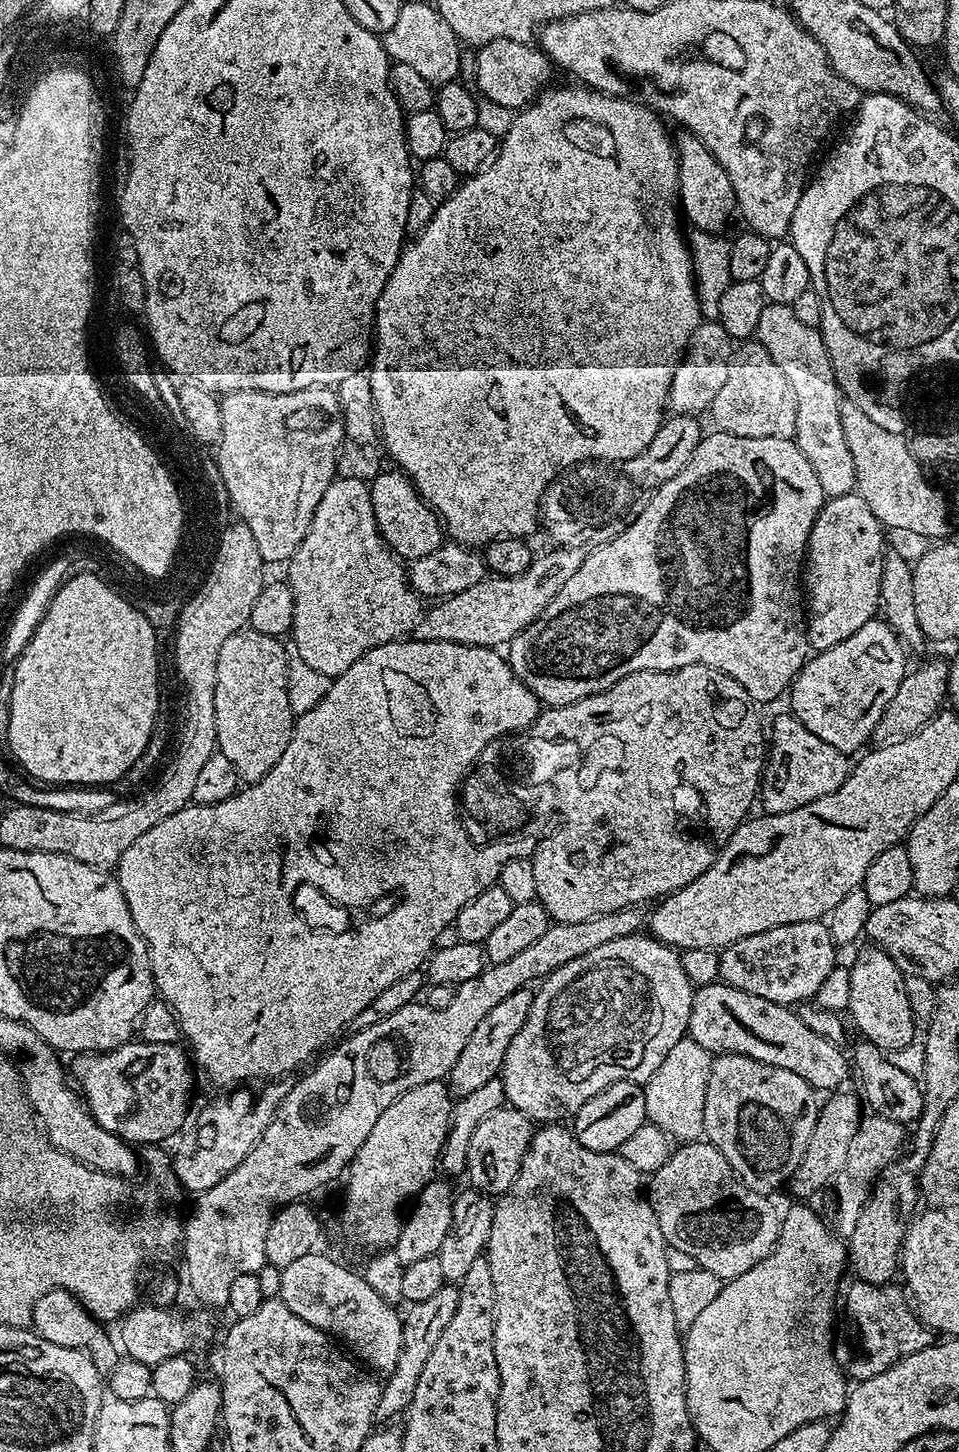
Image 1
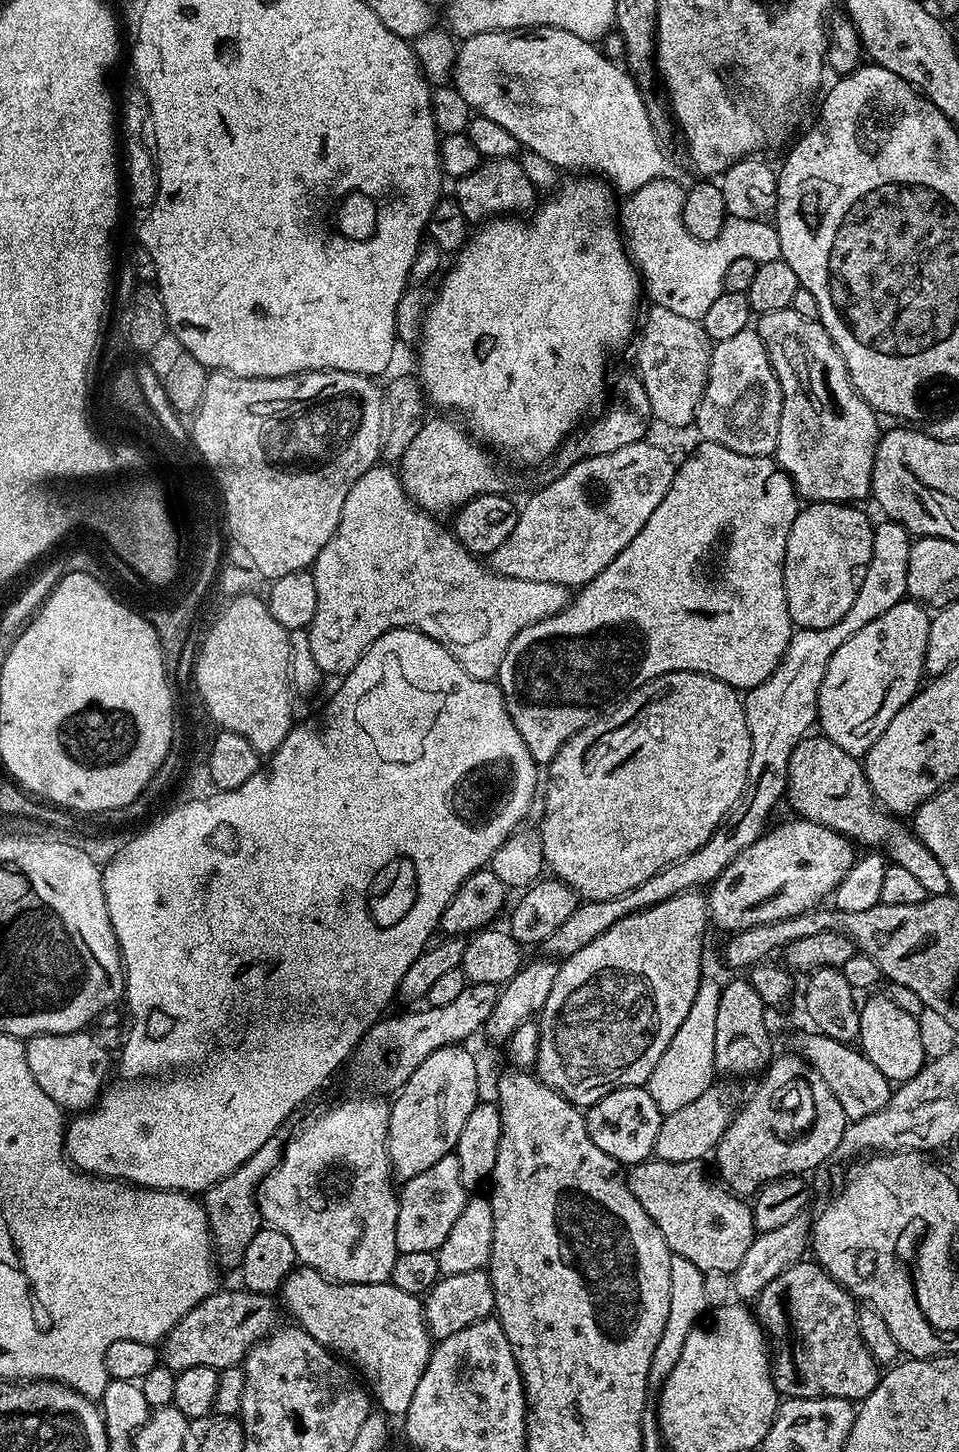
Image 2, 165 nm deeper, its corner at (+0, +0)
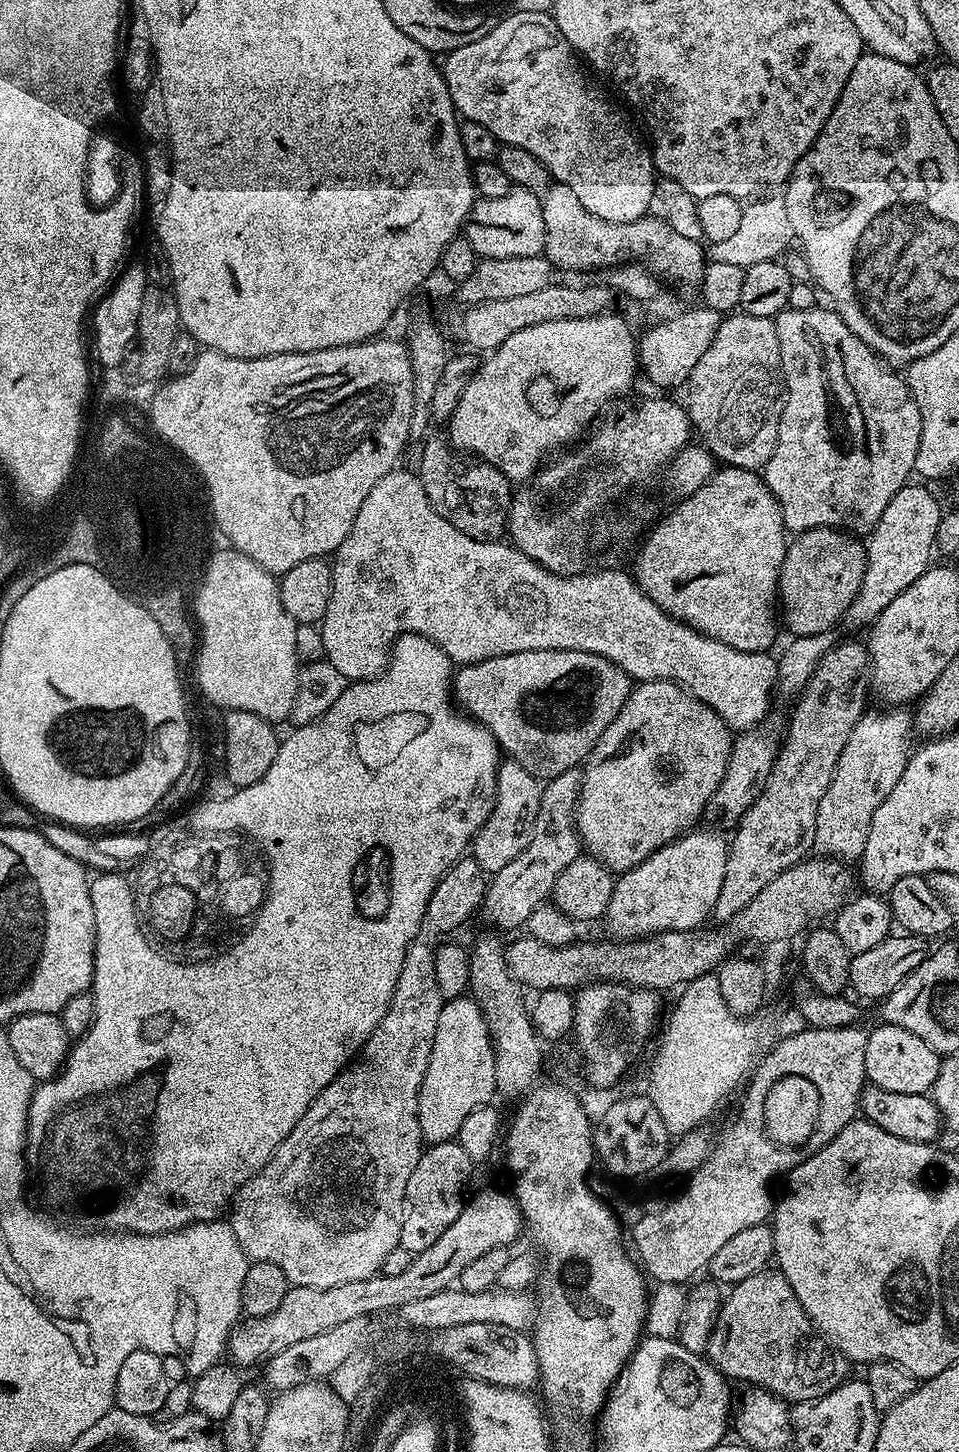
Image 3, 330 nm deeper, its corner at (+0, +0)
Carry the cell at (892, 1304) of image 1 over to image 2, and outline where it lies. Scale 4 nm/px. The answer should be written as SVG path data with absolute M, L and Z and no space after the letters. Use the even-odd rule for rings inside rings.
M801 1258L767 1284L754 1301L754 1315L770 1345L772 1381L781 1397L803 1400L833 1396L859 1402L872 1393L874 1386L878 1386L882 1368L870 1350L866 1350L866 1342L862 1342L862 1334L858 1330L857 1301L811 1259Z

